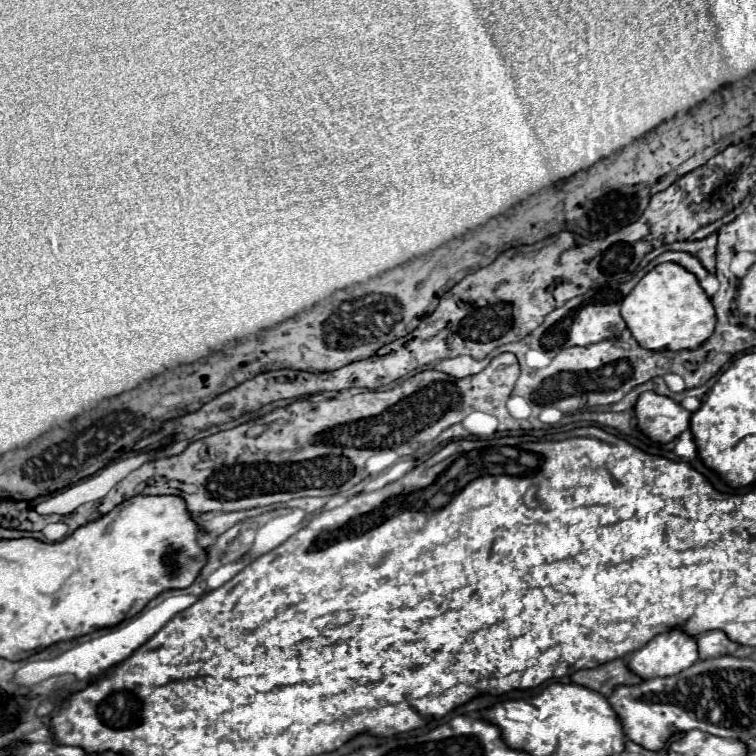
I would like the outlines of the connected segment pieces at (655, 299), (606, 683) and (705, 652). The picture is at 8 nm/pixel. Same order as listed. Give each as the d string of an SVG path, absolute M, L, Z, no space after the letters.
M675 262L657 264L623 298L621 316L633 338L647 350L695 350L715 328L711 298L699 286L695 274Z
M615 658L611 662L595 666L595 668L579 670L571 678L575 684L585 686L589 690L595 690L595 692L605 690L605 696L609 696L613 692L613 686L617 686L617 684L639 684L641 682L641 678L637 674L631 672L631 676L629 676L629 668L623 658Z
M711 630L711 632L705 632L697 638L697 644L699 644L699 658L719 658L719 656L727 656L727 654L733 654L739 644L729 640L725 632L721 630Z

